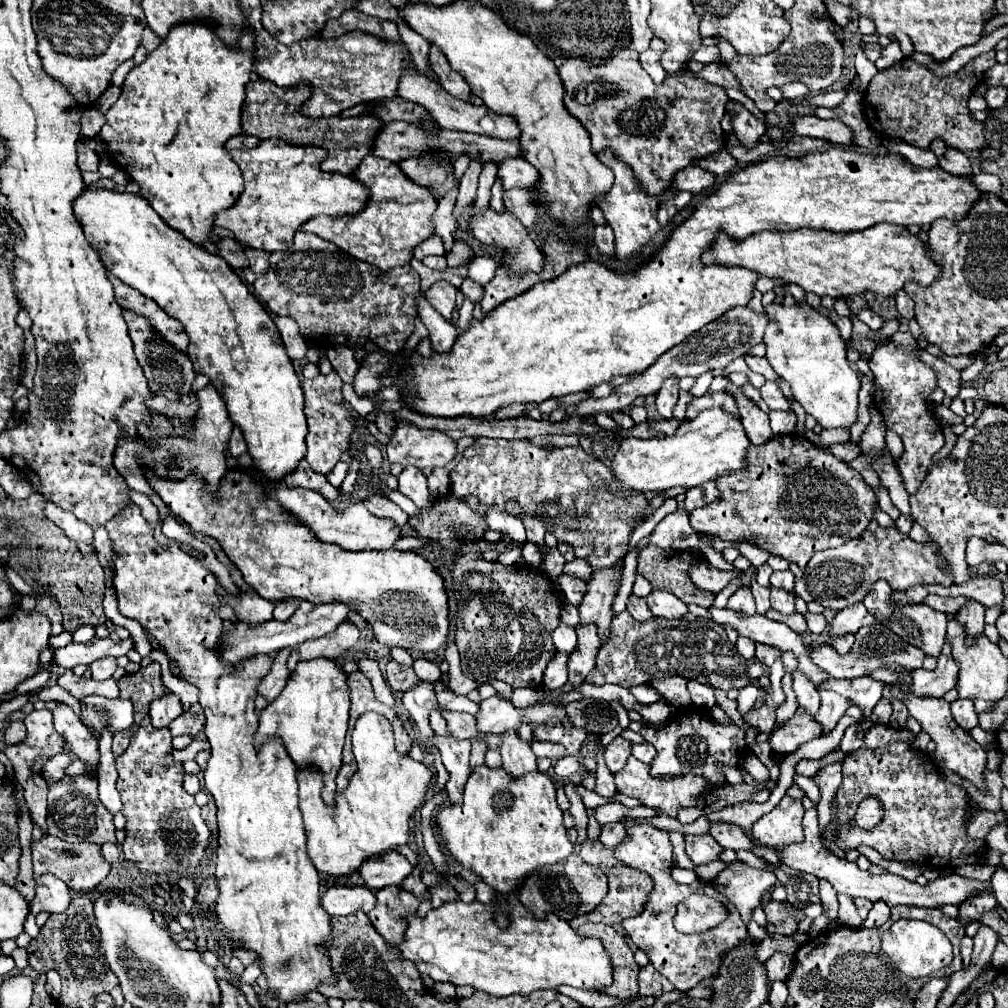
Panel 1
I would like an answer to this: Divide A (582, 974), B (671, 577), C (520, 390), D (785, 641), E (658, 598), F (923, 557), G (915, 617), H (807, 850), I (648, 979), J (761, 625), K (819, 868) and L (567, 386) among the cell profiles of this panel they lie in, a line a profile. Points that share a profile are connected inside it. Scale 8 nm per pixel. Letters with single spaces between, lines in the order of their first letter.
A
B
C L
D J
E
F
G
H K
I

